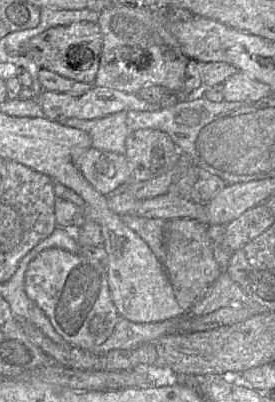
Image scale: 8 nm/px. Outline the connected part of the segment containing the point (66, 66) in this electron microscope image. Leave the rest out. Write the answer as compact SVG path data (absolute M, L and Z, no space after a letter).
M78 21L66 26L49 28L22 46L18 55L25 55L28 59L34 61L40 69L47 69L62 77L93 85L100 65L102 48L103 34L99 25L94 22Z

